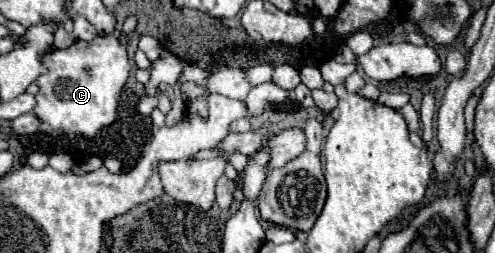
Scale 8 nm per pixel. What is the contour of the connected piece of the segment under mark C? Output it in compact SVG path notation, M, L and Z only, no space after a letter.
M127 16L123 22L119 38L97 36L91 42L75 40L65 50L51 50L43 56L43 64L47 66L47 74L39 76L39 94L37 106L33 112L41 122L47 122L55 130L73 132L83 136L95 136L101 128L109 126L117 116L117 102L121 90L129 78L131 64L127 60L127 34L137 26L135 16Z

